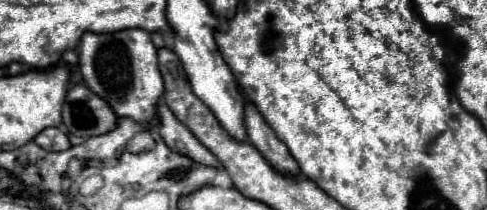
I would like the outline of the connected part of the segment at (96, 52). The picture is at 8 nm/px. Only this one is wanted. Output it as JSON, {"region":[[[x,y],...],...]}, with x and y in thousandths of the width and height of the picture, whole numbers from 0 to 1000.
{"region":[[[294,138],[240,157],[175,157],[162,205],[162,338],[175,405],[216,471],[240,557],[265,557],[294,605],[326,595],[326,481],[335,462],[335,367],[322,310],[322,233]]]}

